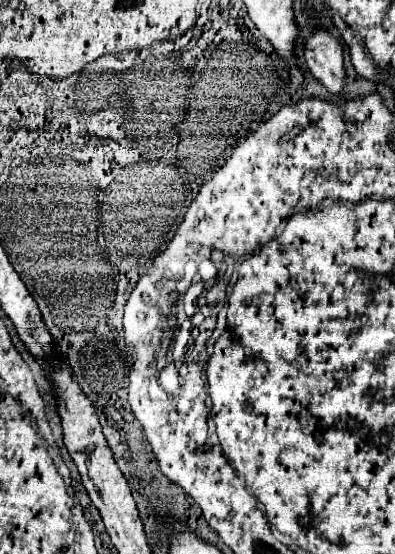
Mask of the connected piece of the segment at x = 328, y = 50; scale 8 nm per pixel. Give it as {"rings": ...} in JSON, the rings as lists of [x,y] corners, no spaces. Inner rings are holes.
{"rings":[[[316,29],[304,41],[304,57],[312,75],[328,87],[330,93],[344,89],[342,47],[326,29]]]}

